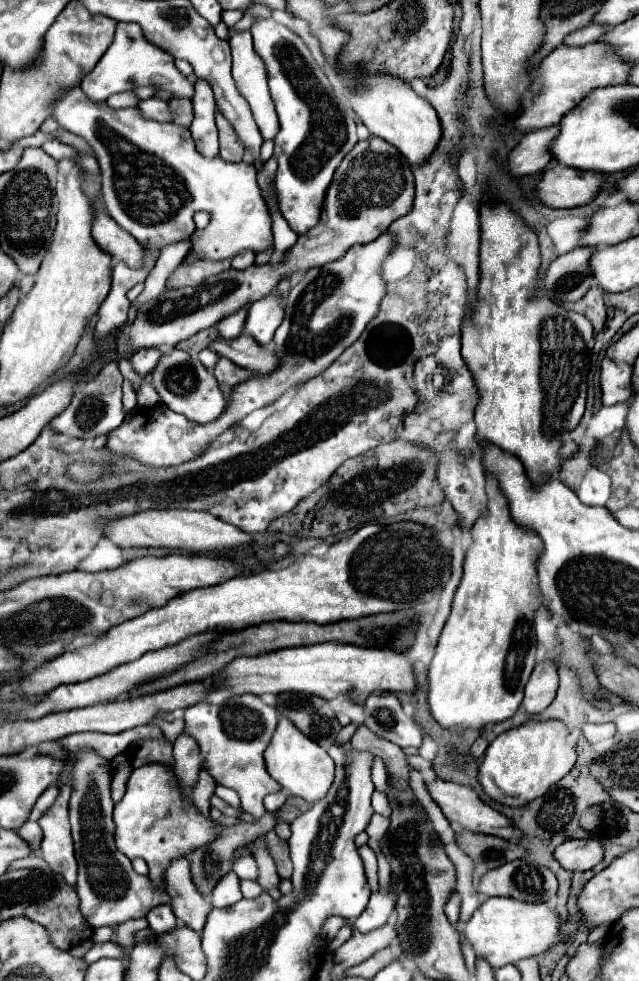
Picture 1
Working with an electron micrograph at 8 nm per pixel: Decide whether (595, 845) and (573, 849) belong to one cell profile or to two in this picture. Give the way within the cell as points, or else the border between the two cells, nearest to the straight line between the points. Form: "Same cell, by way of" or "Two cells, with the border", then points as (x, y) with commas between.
Same cell, by way of (575, 853)

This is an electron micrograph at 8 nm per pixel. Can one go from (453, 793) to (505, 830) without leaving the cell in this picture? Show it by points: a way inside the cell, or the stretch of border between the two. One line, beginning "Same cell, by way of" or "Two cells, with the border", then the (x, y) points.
Same cell, by way of (486, 826), (495, 831)

